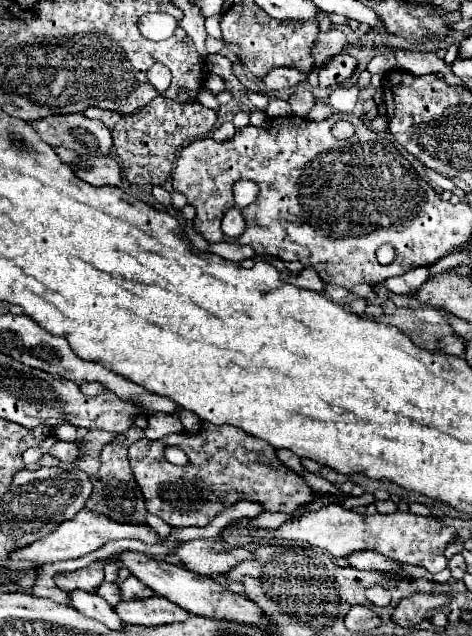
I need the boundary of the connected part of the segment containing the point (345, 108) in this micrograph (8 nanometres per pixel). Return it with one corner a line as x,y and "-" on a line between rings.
336,87
334,93
330,95
328,103
334,107
334,111
340,111
340,113
352,113
354,109
354,87
348,87
348,89
342,89
342,87

